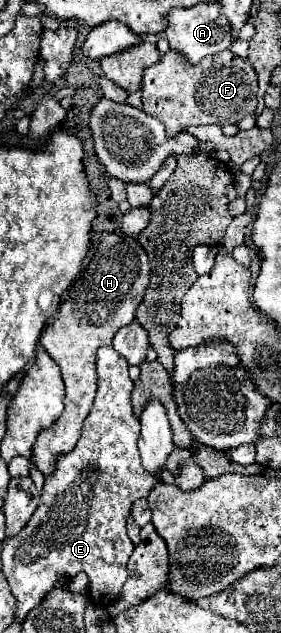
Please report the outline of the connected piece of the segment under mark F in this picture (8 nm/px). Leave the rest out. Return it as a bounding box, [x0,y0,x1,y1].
[142,49,258,137]

